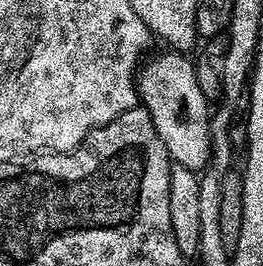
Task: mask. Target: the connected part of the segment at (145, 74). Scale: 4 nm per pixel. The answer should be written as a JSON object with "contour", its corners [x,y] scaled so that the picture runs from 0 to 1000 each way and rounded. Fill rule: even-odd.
{"contour":[[[616,188],[605,211],[582,211],[574,207],[536,244],[517,289],[536,402],[563,414],[563,429],[593,474],[593,504],[608,504],[608,534],[624,534],[624,549],[646,571],[650,605],[681,632],[711,632],[734,647],[764,650],[798,609],[798,440],[806,432],[806,391],[795,372],[783,372],[772,342],[760,338],[741,271],[741,229],[719,207],[658,188]]]}

